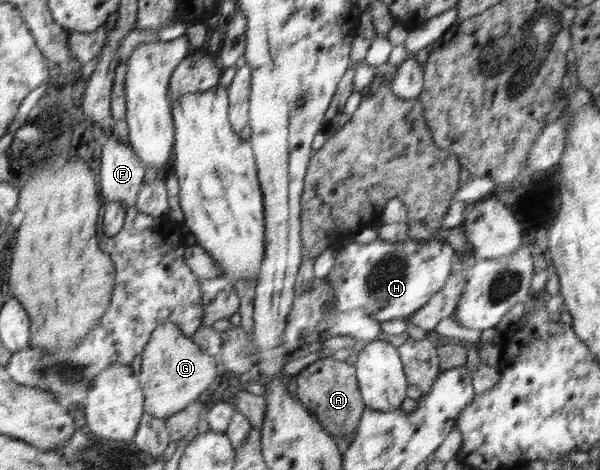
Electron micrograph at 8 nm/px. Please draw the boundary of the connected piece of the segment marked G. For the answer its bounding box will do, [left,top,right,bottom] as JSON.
[139,321,237,418]

